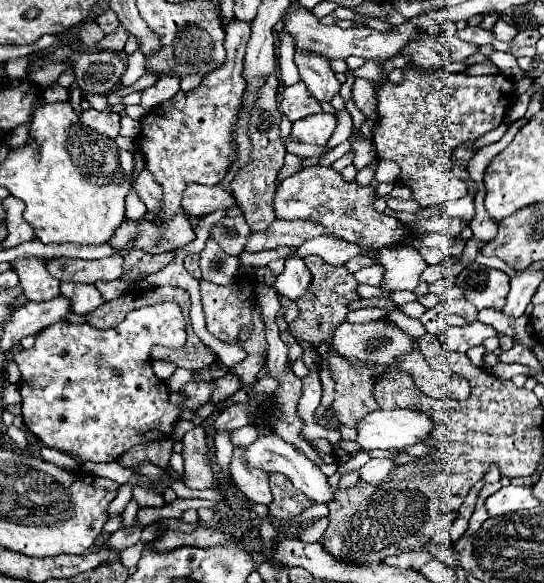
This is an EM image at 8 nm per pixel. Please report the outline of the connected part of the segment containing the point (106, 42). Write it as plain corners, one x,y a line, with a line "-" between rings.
119,26
115,32
111,32
109,36
103,36
97,44
95,44
95,48
97,50
113,50
113,52
121,52
123,50
123,46
125,46
125,42
127,42
127,30
123,28
123,26

